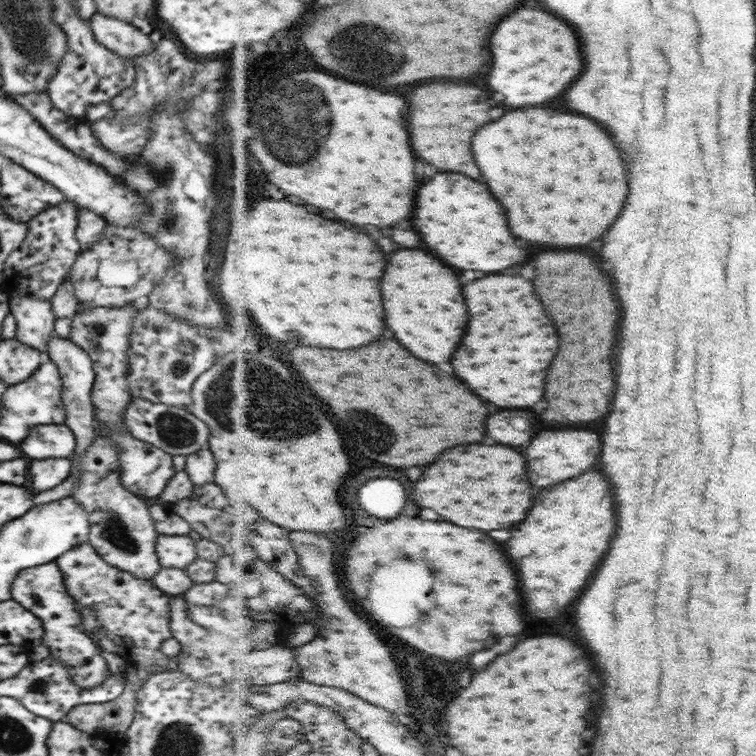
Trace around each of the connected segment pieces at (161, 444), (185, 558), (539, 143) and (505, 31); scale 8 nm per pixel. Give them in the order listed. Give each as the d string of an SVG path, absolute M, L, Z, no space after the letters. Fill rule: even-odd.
M133 396L128 409L124 411L123 423L134 438L153 444L172 456L186 456L209 448L210 431L207 424L194 417L186 407L154 404Z
M158 535L155 551L162 567L185 568L198 558L195 540L189 535Z
M542 106L514 110L478 132L474 152L492 192L510 212L514 234L538 246L578 248L600 240L622 216L630 196L630 180L624 178L628 170L622 152L616 148L610 132L588 116Z
M520 8L494 34L494 70L490 86L506 96L508 106L538 106L558 98L584 72L586 62L576 30L542 8ZM548 50L548 52L540 52Z

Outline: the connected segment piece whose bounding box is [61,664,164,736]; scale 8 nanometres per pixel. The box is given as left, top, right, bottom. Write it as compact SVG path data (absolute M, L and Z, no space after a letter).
M126 664L127 684L122 695L105 703L78 705L68 712L68 714L65 714L64 718L61 718L61 721L71 724L74 728L86 734L92 734L93 736L102 731L104 731L106 736L110 735L110 733L122 736L126 735L128 727L132 724L134 718L135 704L137 703L137 700L135 700L136 690L138 690L146 680L150 680L152 675L155 675L157 672L164 672L164 668L159 668L159 665L156 665L155 670L156 672L151 672L148 666L140 667L134 666L133 664Z

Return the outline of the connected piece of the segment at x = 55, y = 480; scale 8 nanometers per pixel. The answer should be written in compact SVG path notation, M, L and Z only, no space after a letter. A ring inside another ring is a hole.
M46 458L32 460L28 466L30 484L34 492L44 492L58 486L70 474L70 460L66 458Z

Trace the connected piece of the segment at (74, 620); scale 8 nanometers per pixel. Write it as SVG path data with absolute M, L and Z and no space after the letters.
M55 561L18 572L12 581L10 594L12 599L20 602L26 610L30 610L42 620L44 626L42 645L50 648L50 654L58 662L66 662L74 685L82 689L94 688L108 679L111 673L106 670L107 662L102 658L100 650L94 646L94 642L86 634L82 634L82 622L76 610L78 606L66 592L60 567Z

